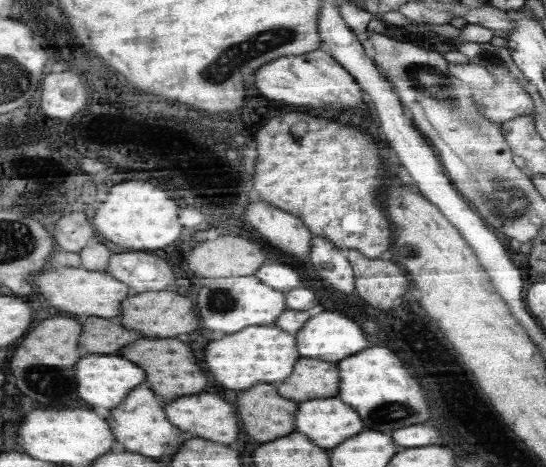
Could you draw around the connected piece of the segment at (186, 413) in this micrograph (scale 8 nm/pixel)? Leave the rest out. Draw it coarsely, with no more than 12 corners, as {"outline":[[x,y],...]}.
{"outline":[[213,393],[181,397],[167,415],[181,431],[231,445],[235,407]]}

